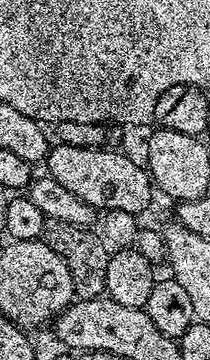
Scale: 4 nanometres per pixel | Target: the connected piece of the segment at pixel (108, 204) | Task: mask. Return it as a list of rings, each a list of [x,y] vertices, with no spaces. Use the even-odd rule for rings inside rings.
[[[52,144],[45,158],[46,176],[61,183],[66,191],[81,199],[95,211],[125,211],[134,215],[142,215],[147,209],[147,204],[151,201],[153,194],[153,182],[144,166],[139,165],[131,157],[126,157],[123,153],[118,153],[112,147],[95,148],[95,147],[73,147]]]

